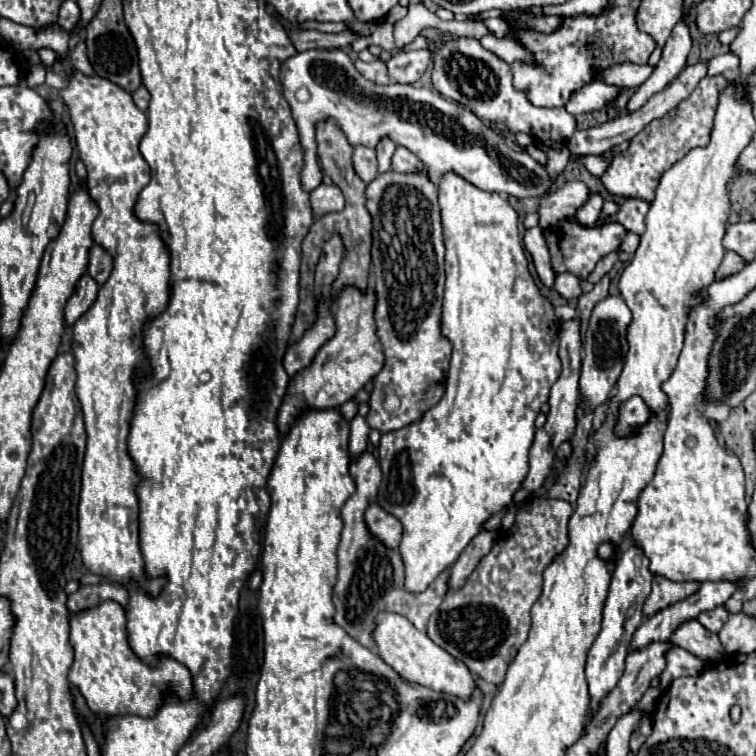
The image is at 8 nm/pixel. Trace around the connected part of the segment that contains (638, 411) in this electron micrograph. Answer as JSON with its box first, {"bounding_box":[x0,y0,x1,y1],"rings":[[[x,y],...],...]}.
{"bounding_box":[620,398,650,428],"rings":[[[630,398],[620,406],[620,428],[628,428],[628,424],[644,424],[650,418],[650,412],[642,398]]]}

